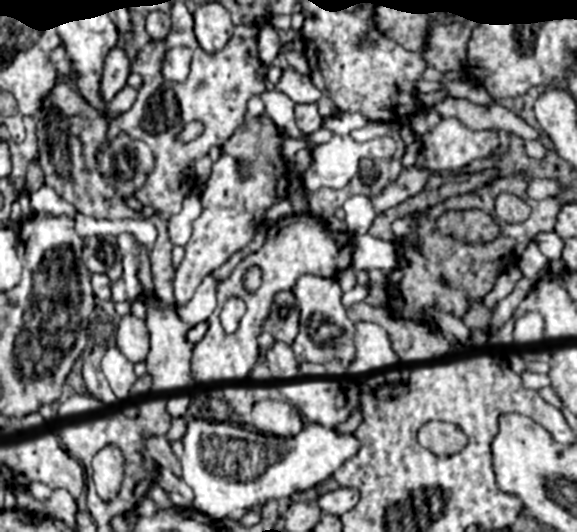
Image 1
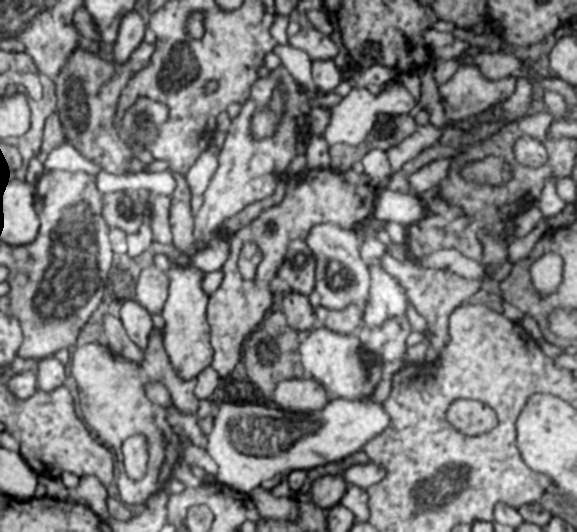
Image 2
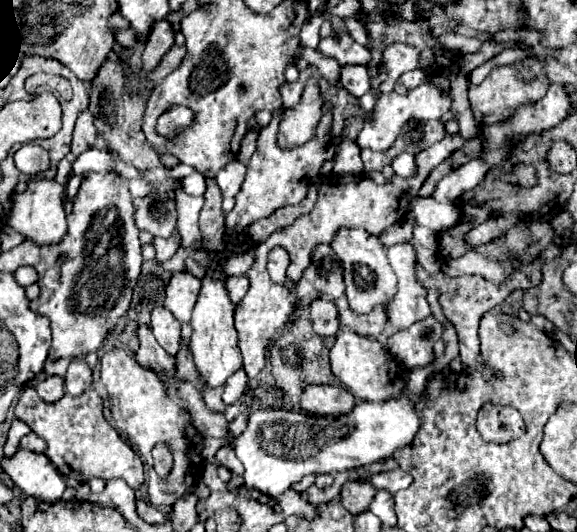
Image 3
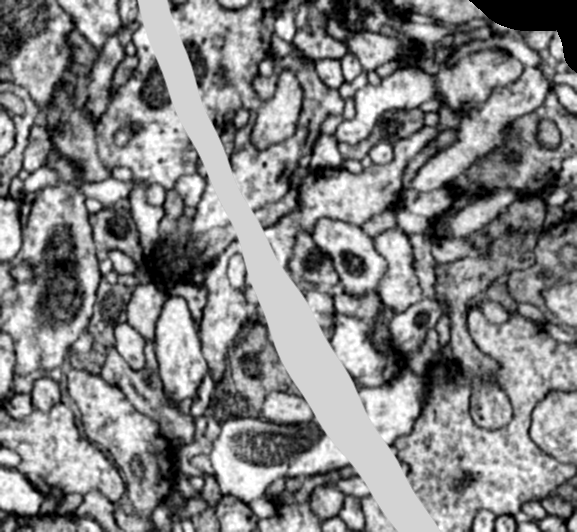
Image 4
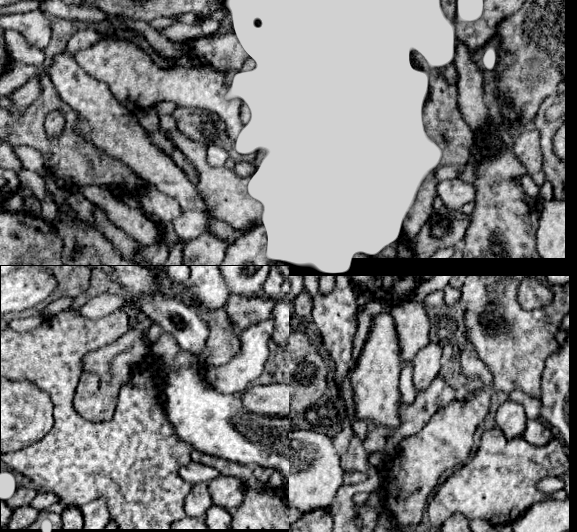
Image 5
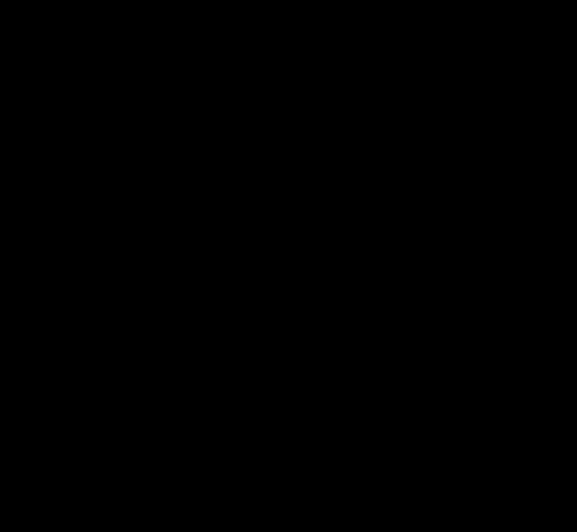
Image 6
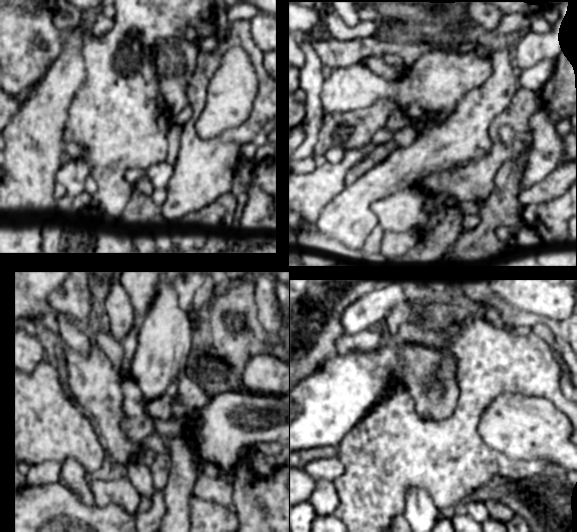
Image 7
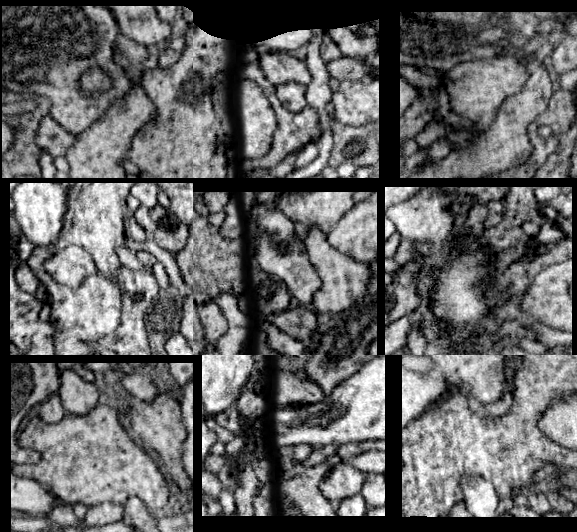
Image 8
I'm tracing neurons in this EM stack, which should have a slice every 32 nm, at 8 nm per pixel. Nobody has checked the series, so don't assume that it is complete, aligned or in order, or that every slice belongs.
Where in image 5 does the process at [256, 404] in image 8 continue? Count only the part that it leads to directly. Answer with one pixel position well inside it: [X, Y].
[340, 442]

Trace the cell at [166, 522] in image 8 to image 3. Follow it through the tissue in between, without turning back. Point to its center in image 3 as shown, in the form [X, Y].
[147, 513]

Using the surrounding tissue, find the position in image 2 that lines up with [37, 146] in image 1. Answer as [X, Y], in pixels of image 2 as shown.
[55, 105]

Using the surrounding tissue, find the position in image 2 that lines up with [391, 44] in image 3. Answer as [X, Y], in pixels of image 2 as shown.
[360, 39]

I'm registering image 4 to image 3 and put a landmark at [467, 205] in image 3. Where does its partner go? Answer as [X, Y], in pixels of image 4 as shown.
[455, 190]

